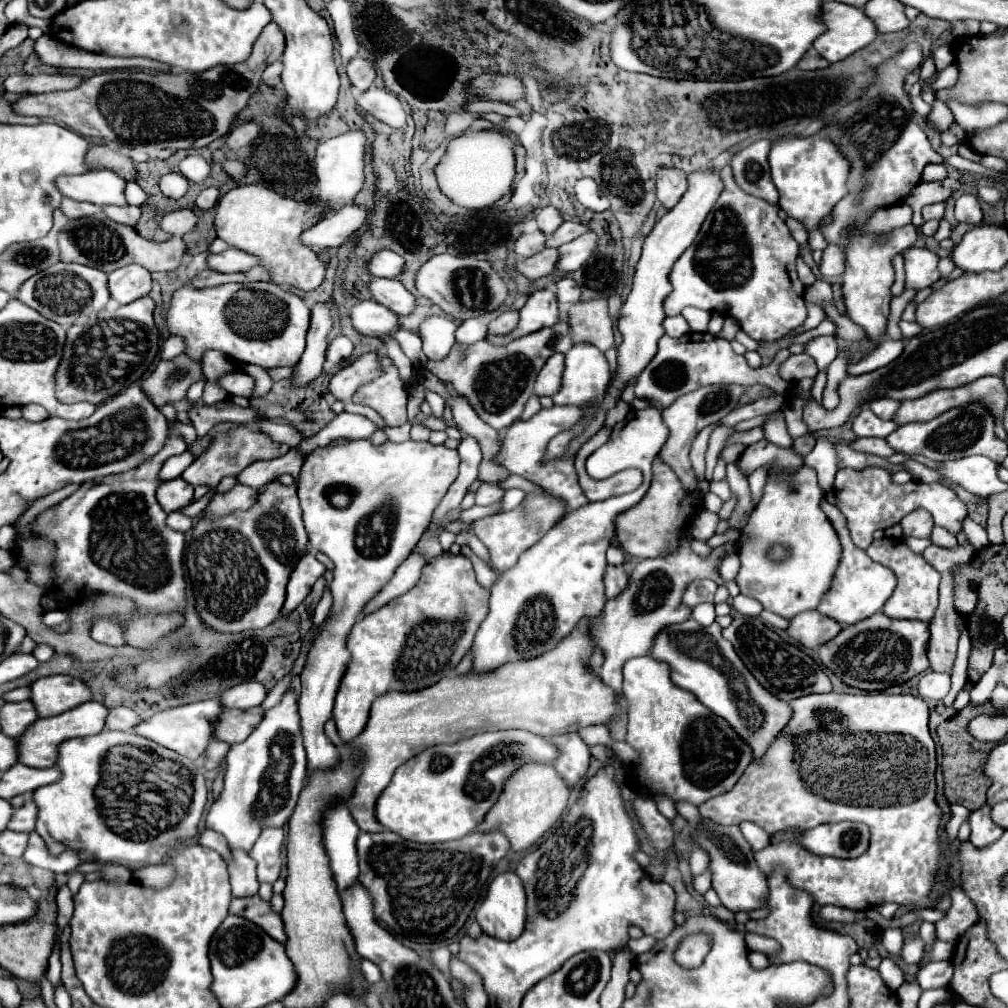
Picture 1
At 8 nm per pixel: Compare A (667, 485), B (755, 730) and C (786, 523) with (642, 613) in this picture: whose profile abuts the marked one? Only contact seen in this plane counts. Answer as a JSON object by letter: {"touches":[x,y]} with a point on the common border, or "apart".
{"A":{"touches":[665,556]},"B":{"touches":[666,627]},"C":{"touches":[738,586]}}

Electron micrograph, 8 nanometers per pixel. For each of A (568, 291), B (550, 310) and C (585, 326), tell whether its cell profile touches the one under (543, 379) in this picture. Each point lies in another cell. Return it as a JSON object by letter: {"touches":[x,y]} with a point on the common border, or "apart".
{"A":"apart","B":"apart","C":"apart"}

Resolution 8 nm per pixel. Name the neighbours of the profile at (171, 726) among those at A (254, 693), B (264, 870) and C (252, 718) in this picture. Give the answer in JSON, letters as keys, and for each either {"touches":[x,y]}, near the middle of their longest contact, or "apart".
{"A":{"touches":[220,703]},"B":"apart","C":{"touches":[215,722]}}

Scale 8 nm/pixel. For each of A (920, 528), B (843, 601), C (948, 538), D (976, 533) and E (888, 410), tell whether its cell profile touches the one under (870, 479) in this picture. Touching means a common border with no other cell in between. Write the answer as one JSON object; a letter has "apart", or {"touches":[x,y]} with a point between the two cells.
{"A":{"touches":[924,510]},"B":{"touches":[848,529]},"C":{"touches":[945,528]},"D":{"touches":[962,521]},"E":"apart"}

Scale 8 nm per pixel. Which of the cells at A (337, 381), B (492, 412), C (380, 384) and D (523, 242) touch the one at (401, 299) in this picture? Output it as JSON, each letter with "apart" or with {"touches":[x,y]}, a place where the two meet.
{"A":"apart","B":"apart","C":"apart","D":"apart"}

